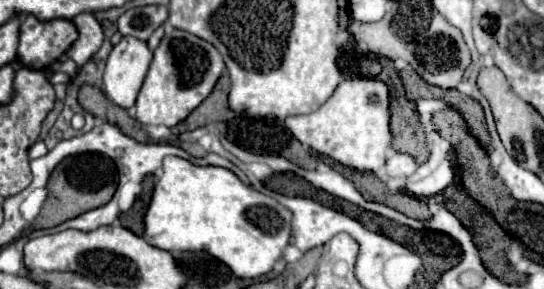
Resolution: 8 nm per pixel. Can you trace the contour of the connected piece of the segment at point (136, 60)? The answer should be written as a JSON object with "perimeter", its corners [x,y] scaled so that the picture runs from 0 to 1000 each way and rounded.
{"perimeter":[[[224,125],[195,208],[188,298],[195,332],[232,381],[243,374],[276,215],[279,173],[272,145],[250,138],[246,125]]]}

